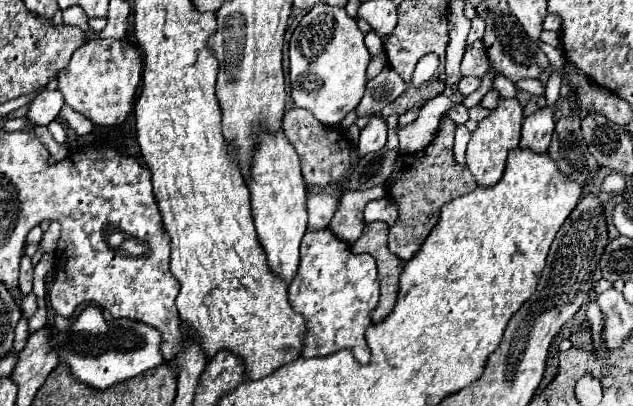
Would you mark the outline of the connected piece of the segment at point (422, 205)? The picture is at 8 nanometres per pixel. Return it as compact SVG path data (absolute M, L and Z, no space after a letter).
M443 117L433 141L417 153L399 155L395 161L395 171L391 173L391 179L387 179L387 197L399 209L399 217L389 229L389 249L403 261L409 261L419 251L431 229L437 225L441 207L477 187L475 177L471 177L469 171L463 171L463 167L453 159L455 127L457 125L449 117Z

